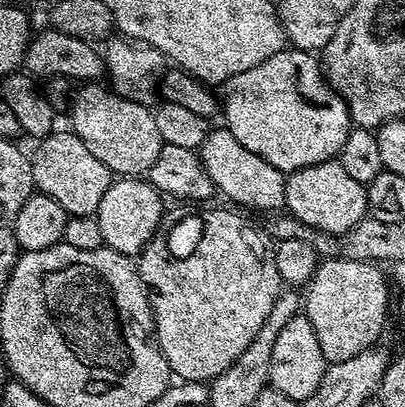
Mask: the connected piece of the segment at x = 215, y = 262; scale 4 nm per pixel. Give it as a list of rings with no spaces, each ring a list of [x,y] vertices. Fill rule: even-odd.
[[[233,209],[230,210],[206,210],[199,218],[180,219],[167,234],[165,232],[155,234],[150,239],[150,243],[146,245],[146,249],[136,258],[138,275],[143,284],[146,285],[146,295],[150,297],[150,311],[154,314],[155,339],[158,347],[162,349],[164,360],[168,360],[171,375],[182,382],[209,383],[216,376],[223,374],[238,359],[240,352],[244,352],[244,348],[248,348],[248,344],[252,344],[252,340],[256,340],[256,332],[260,332],[260,328],[264,328],[264,320],[268,320],[272,306],[276,304],[279,294],[284,289],[280,272],[276,272],[276,260],[267,235],[259,227],[258,231],[256,227],[249,226],[240,215],[233,214],[233,212],[238,212]]]

